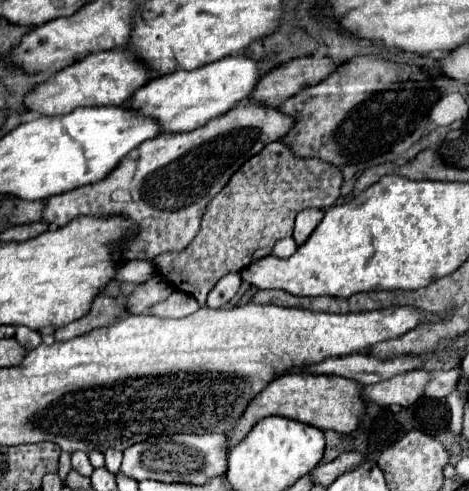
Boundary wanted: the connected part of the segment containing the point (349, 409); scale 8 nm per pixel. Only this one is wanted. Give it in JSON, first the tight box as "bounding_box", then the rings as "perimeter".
{"bounding_box":[227,372,367,446],"perimeter":[[[289,372],[285,376],[279,376],[271,384],[267,384],[267,388],[247,406],[237,426],[231,432],[227,432],[227,438],[229,438],[229,446],[239,444],[247,436],[247,432],[267,416],[285,416],[317,426],[321,430],[335,430],[335,432],[349,434],[357,430],[359,420],[365,414],[365,408],[367,402],[363,400],[363,386],[359,386],[355,380],[335,376],[335,374]]]}

